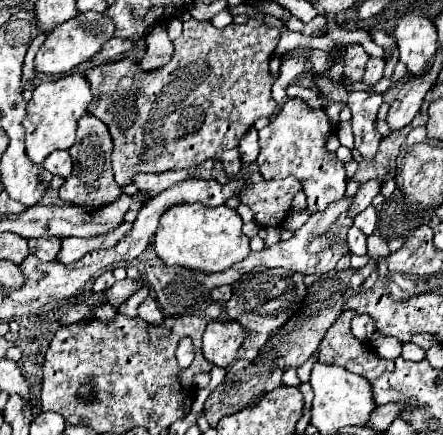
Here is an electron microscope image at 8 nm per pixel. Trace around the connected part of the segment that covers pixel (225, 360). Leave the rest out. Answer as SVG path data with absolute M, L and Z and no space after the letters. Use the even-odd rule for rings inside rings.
M215 320L207 324L203 334L203 354L221 368L227 368L247 342L249 332L241 322L235 320Z

